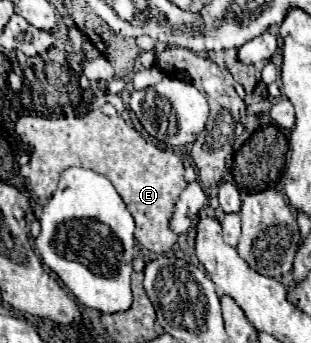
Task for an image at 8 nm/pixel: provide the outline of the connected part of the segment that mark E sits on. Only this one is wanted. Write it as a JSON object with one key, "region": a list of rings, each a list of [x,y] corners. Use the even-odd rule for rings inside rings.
{"region":[[[100,94],[94,104],[92,110],[86,116],[72,116],[72,118],[42,118],[42,116],[22,116],[16,122],[16,134],[20,136],[22,142],[26,142],[28,146],[32,146],[32,154],[30,154],[30,164],[20,168],[20,174],[26,178],[28,188],[40,198],[40,200],[48,200],[48,196],[52,196],[52,192],[56,190],[60,172],[64,172],[66,168],[72,166],[80,166],[80,168],[88,168],[94,170],[102,176],[106,176],[112,186],[116,188],[116,192],[120,194],[120,198],[124,200],[128,212],[132,214],[134,222],[136,222],[136,230],[134,230],[134,238],[142,244],[142,248],[156,252],[156,254],[164,254],[168,252],[178,236],[170,230],[168,222],[174,210],[174,202],[178,200],[180,192],[186,188],[186,180],[184,180],[184,164],[180,160],[178,154],[174,154],[172,150],[162,150],[156,144],[144,140],[132,126],[128,126],[122,118],[120,112],[124,110],[124,102],[118,94]]]}

